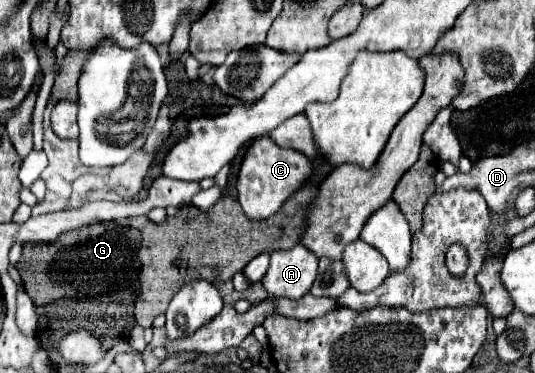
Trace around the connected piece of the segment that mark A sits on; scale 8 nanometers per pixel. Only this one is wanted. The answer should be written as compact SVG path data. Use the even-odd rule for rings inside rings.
M304 245L272 253L270 267L262 279L270 297L300 299L310 291L318 271L318 257Z

